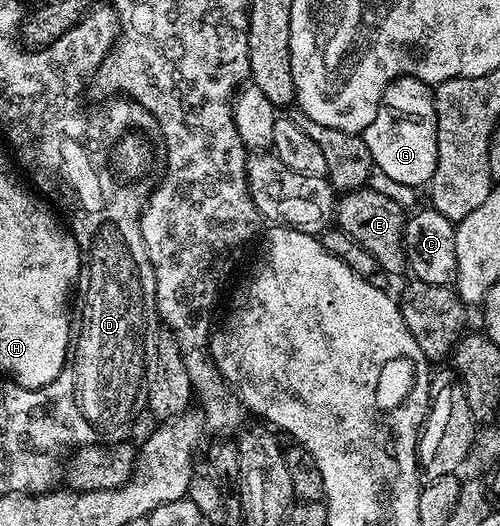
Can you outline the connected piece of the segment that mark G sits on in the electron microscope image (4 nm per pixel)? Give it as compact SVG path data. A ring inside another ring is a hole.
M393 78L378 104L374 120L370 120L362 137L366 148L370 148L372 165L379 173L390 176L390 180L398 180L398 184L417 188L423 187L423 182L424 185L431 183L436 167L436 100L433 87L417 78Z

